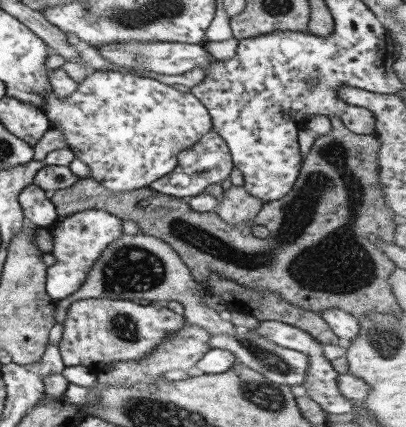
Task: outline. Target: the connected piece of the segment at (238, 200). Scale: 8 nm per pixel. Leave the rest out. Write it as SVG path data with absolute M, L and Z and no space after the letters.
M230 186L223 191L215 213L222 223L226 223L229 227L237 227L244 223L251 224L252 218L255 218L262 203L259 198L249 196L243 190L243 186Z

